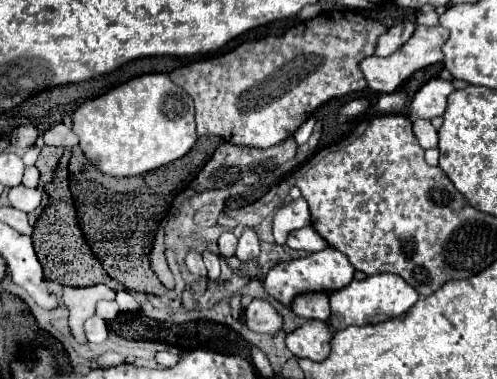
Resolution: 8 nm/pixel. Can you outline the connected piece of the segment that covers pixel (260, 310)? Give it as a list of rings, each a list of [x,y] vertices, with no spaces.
[[[255,298],[245,308],[245,324],[253,332],[263,332],[263,334],[277,336],[283,330],[283,316],[267,300]]]

